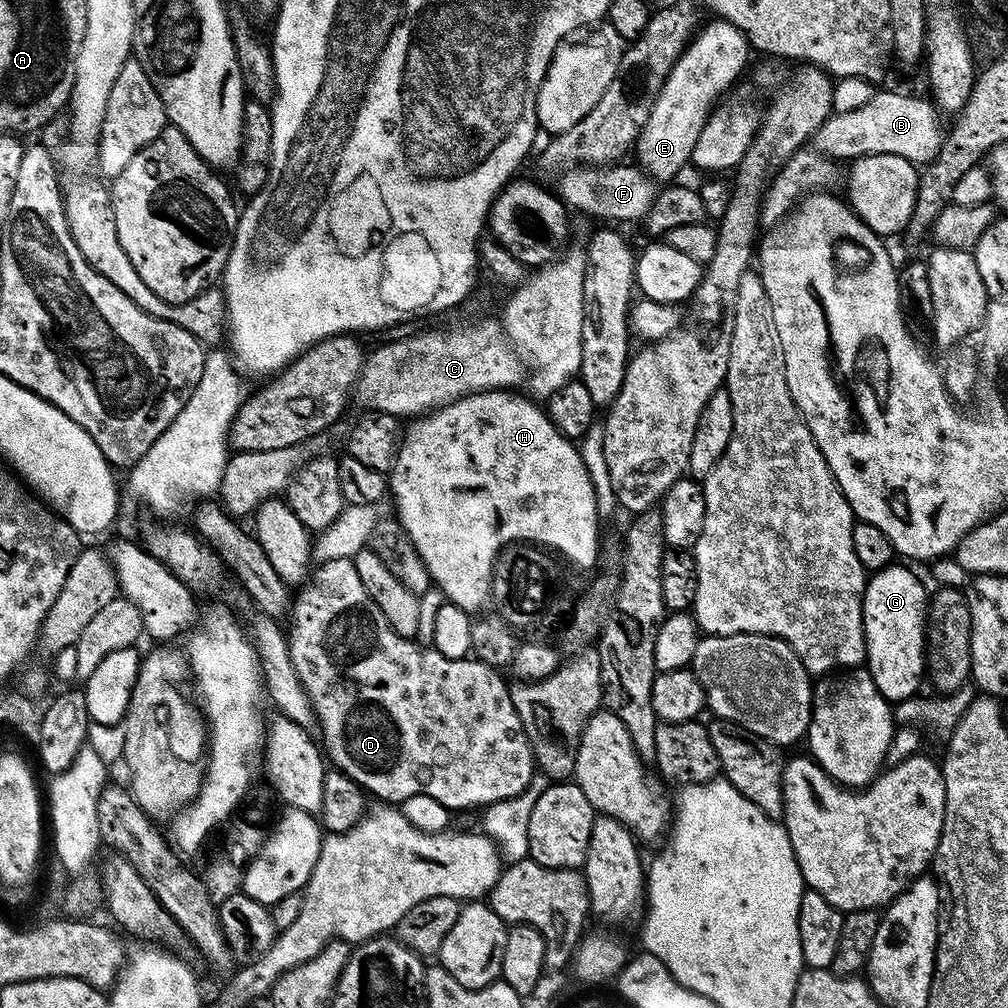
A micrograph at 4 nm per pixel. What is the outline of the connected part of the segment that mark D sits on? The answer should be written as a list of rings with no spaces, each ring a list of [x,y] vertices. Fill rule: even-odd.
[[[339,560],[338,562],[330,562],[329,564],[320,564],[319,567],[315,569],[314,575],[311,577],[310,583],[303,589],[304,593],[299,597],[298,595],[294,600],[294,607],[290,613],[290,625],[292,624],[292,632],[290,628],[290,647],[292,650],[292,661],[296,667],[296,673],[298,678],[303,682],[305,690],[308,692],[308,696],[312,700],[312,709],[316,712],[316,718],[318,721],[318,726],[320,730],[324,730],[324,740],[323,743],[326,745],[327,755],[330,757],[337,769],[343,772],[345,776],[349,776],[356,785],[361,789],[373,792],[374,795],[380,799],[388,806],[400,806],[403,805],[404,801],[414,798],[418,794],[426,794],[430,798],[438,798],[438,802],[442,802],[442,806],[452,809],[453,813],[460,814],[463,808],[478,808],[481,805],[489,806],[492,804],[500,803],[503,800],[510,800],[518,798],[531,784],[532,776],[538,772],[538,765],[536,762],[536,755],[532,749],[532,743],[528,740],[528,735],[524,732],[524,723],[520,721],[520,715],[518,710],[514,706],[512,701],[512,693],[510,691],[509,685],[506,683],[504,685],[504,680],[499,671],[495,668],[491,668],[488,663],[481,662],[476,658],[469,658],[466,660],[451,660],[446,658],[441,652],[435,650],[425,650],[416,640],[403,640],[401,636],[398,635],[396,631],[390,626],[390,622],[386,622],[386,614],[382,614],[382,610],[378,610],[378,606],[374,602],[374,598],[370,598],[370,594],[366,590],[366,586],[362,586],[362,578],[358,578],[358,570],[356,569],[355,563],[350,560]]]

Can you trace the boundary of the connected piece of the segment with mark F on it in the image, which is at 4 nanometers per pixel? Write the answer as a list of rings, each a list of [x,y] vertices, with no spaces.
[[[581,166],[565,173],[564,180],[558,187],[558,195],[569,209],[577,208],[580,212],[589,212],[600,220],[617,220],[620,224],[632,224],[635,220],[643,221],[656,207],[658,184],[647,172],[639,167],[624,168],[612,166],[607,170],[589,170]]]

